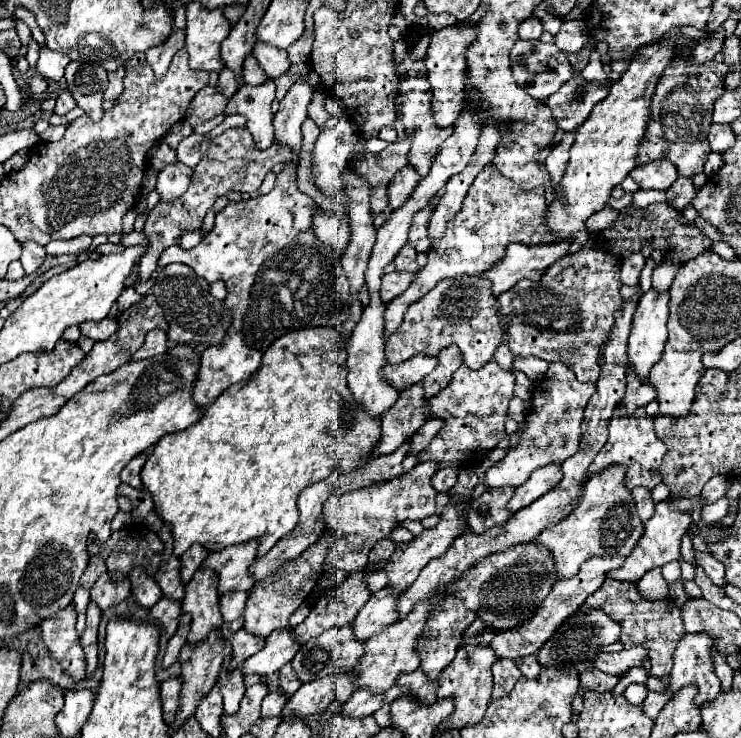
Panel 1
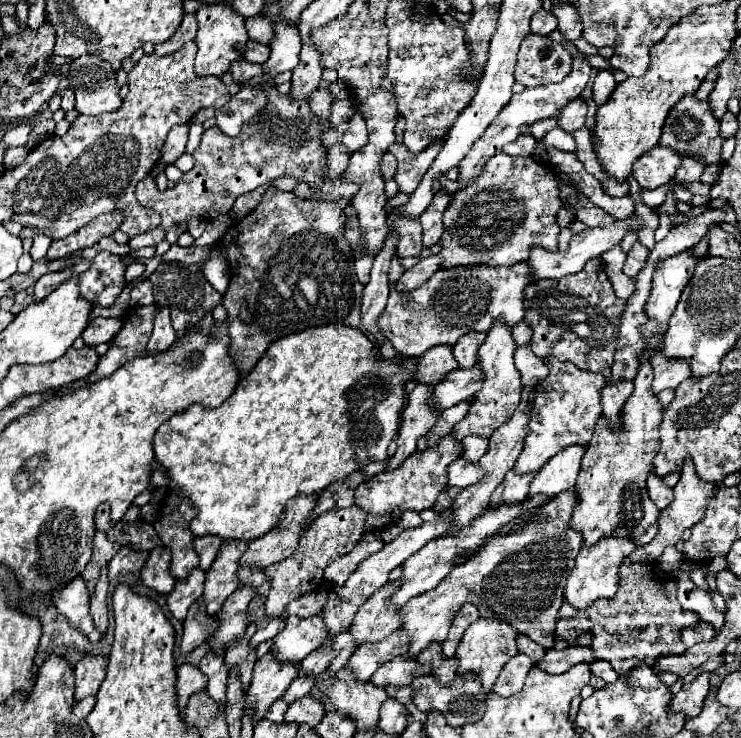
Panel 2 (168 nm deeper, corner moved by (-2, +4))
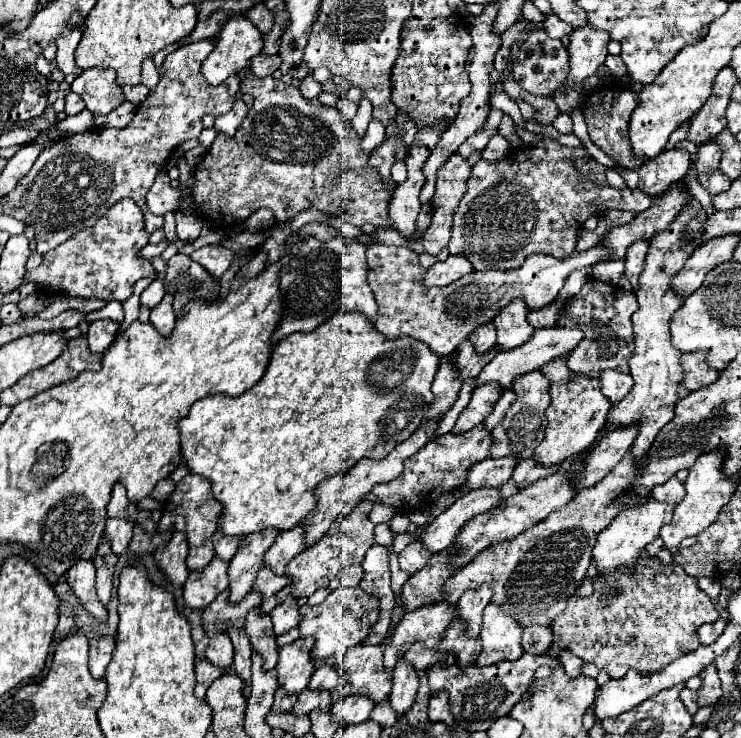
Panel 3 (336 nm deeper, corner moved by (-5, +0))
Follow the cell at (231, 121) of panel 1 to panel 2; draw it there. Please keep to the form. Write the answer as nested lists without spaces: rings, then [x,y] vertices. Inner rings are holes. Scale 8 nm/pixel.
[[[190,124],[188,142],[186,145],[186,153],[192,154],[196,148],[199,146],[199,141],[201,136],[205,132],[205,129],[202,124]]]

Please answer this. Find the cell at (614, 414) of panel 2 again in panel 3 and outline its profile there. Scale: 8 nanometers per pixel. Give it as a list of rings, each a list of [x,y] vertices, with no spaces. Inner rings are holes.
[[[605,370],[601,374],[601,392],[615,404],[619,400],[623,400],[633,386],[633,378],[631,374],[619,374],[615,370]]]

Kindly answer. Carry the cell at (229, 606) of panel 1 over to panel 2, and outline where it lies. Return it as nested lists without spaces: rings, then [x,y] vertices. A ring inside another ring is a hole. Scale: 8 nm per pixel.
[[[240,566],[238,578],[242,584],[252,584],[258,594],[262,594],[262,596],[268,594],[270,586],[268,586],[268,576],[264,574],[264,570],[248,570],[248,566]]]

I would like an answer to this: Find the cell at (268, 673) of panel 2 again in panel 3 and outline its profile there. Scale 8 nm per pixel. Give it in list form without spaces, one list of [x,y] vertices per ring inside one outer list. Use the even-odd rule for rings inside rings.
[[[299,638],[279,650],[275,672],[277,684],[281,690],[285,690],[285,694],[301,694],[307,688],[309,678],[315,672],[315,664],[309,656],[309,650],[311,638]]]

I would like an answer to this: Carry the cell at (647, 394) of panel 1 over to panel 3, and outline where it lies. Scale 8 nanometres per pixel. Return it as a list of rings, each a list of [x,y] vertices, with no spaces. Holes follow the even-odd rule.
[[[689,352],[689,354],[683,354],[681,358],[683,358],[681,360],[683,370],[685,370],[681,386],[685,386],[687,390],[697,390],[699,386],[707,386],[715,382],[715,378],[719,376],[717,370],[711,370],[707,362],[703,362],[703,352]]]

